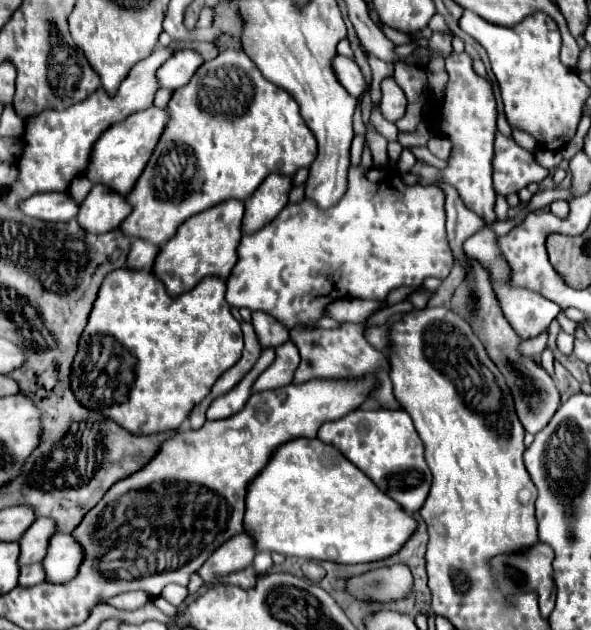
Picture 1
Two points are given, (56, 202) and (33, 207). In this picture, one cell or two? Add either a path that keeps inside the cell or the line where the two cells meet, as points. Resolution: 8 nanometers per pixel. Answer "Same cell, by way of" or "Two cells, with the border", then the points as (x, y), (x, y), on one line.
Same cell, by way of (44, 203)

